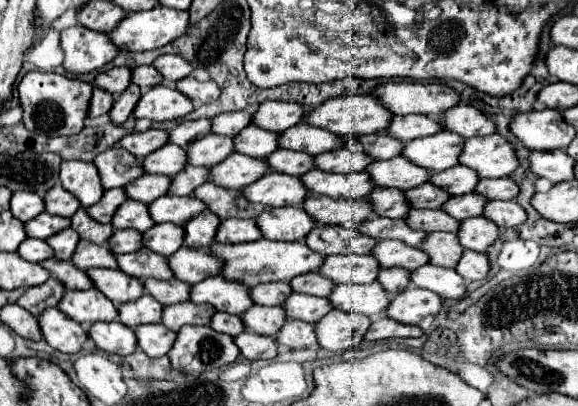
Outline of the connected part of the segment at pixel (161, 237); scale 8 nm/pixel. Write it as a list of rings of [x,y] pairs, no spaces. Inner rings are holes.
[[[162,223],[142,233],[142,245],[158,255],[170,257],[182,247],[182,235],[184,235],[182,227],[174,223]]]

